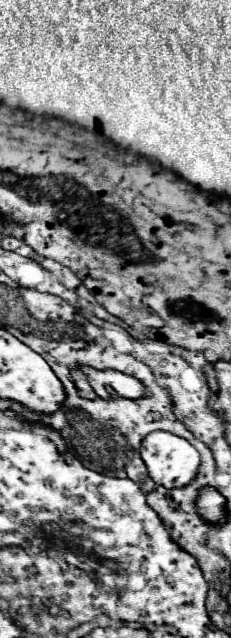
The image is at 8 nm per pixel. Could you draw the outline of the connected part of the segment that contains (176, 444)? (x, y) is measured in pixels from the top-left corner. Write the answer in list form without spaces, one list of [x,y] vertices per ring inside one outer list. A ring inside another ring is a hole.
[[[171,433],[147,435],[141,443],[141,457],[149,477],[167,489],[193,483],[201,463],[197,449],[189,441]]]

